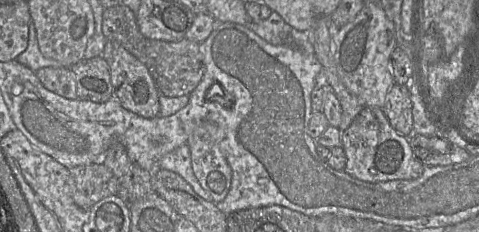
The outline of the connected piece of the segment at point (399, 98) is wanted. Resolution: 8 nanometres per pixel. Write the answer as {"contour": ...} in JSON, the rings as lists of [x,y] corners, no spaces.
{"contour":[[[394,84],[387,93],[383,111],[391,126],[403,136],[413,132],[412,101],[405,85]]]}

